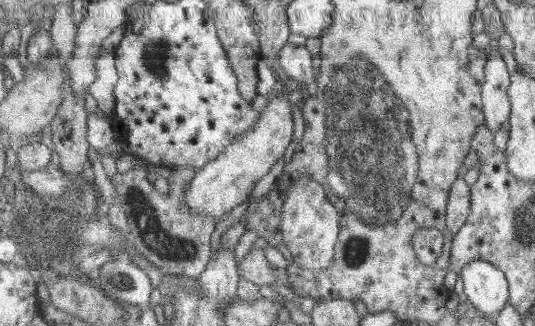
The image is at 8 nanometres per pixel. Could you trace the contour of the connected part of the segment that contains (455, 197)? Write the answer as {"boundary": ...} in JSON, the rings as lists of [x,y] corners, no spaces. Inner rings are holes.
{"boundary":[[[460,177],[452,187],[447,205],[447,226],[454,235],[460,231],[460,228],[468,220],[472,203],[471,197],[471,187]]]}

